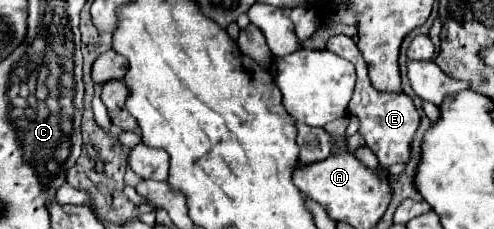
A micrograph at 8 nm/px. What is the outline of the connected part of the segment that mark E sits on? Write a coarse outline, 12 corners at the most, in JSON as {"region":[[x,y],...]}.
{"region":[[356,42],[328,50],[356,66],[348,114],[380,166],[406,164],[420,114],[404,92],[378,92]]}

